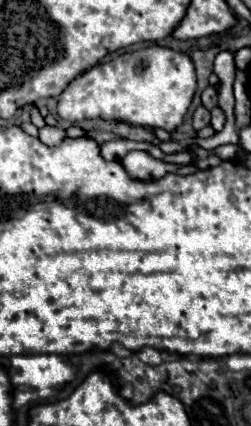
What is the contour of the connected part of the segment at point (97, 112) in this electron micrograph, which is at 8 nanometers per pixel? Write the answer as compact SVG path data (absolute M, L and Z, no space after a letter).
M148 47L120 55L78 75L58 97L58 115L68 121L108 119L132 125L174 131L192 103L196 91L196 69L188 55L166 47Z

